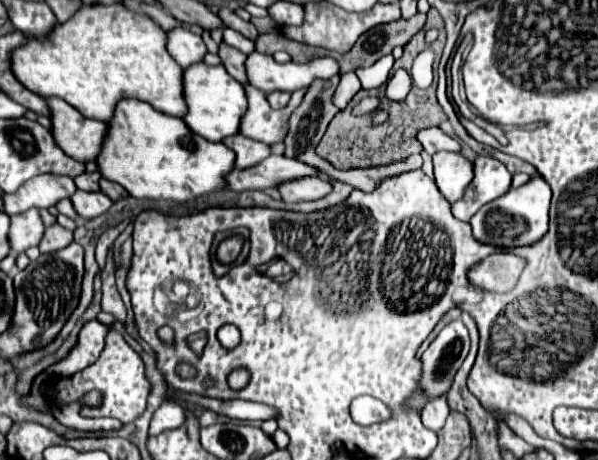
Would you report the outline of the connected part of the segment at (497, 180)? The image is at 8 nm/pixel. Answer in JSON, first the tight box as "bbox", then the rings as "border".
{"bbox":[451,156,511,222],"border":[[[477,156],[475,160],[475,178],[467,186],[463,198],[451,204],[453,216],[457,220],[469,222],[471,216],[493,198],[503,196],[511,186],[509,170],[491,156]]]}

